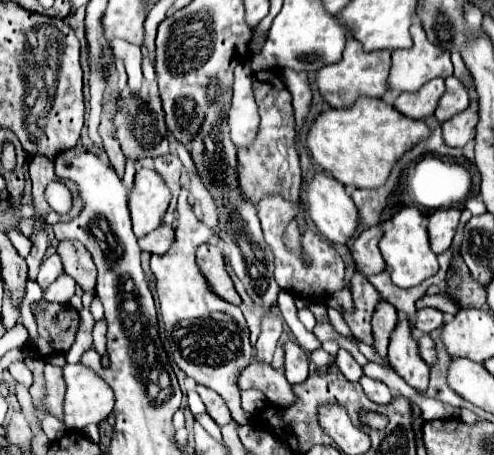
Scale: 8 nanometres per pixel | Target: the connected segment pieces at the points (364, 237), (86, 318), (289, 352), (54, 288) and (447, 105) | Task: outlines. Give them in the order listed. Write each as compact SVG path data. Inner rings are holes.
M382 225L370 227L370 229L362 231L360 237L352 245L352 257L358 265L358 271L364 273L366 277L370 277L374 273L382 273L386 267L386 263L380 255L380 249L378 249L378 241L380 241L382 233L384 233Z
M82 309L78 315L80 315L80 329L78 329L76 339L74 339L74 345L66 353L66 361L68 363L80 363L82 355L92 347L92 327L94 327L94 319L92 319L92 315L90 315L88 309Z
M288 341L284 345L284 351L286 351L286 363L284 363L284 373L286 373L286 379L288 383L302 383L306 381L308 377L308 365L310 365L310 359L308 359L308 353L294 341Z
M62 273L46 291L44 291L44 297L46 301L52 301L52 303L68 303L74 295L74 289L76 289L76 281Z
M448 77L446 79L446 93L440 99L440 105L436 109L436 119L438 121L446 121L452 115L456 115L458 111L462 111L464 107L468 107L468 99L466 99L466 87L456 79L456 77Z

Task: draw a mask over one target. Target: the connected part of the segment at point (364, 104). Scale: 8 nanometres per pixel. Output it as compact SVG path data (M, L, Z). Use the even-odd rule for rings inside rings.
M358 99L350 109L326 109L308 133L312 159L344 185L360 189L382 187L390 177L394 163L420 141L430 137L426 121L410 119L382 99Z

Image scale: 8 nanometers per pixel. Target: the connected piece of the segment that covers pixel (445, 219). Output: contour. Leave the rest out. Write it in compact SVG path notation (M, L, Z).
M442 209L430 215L428 223L430 247L436 255L444 253L450 247L458 223L460 223L460 209Z

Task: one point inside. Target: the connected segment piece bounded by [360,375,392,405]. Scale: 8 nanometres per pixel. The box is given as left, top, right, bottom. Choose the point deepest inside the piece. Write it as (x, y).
(376, 390)

